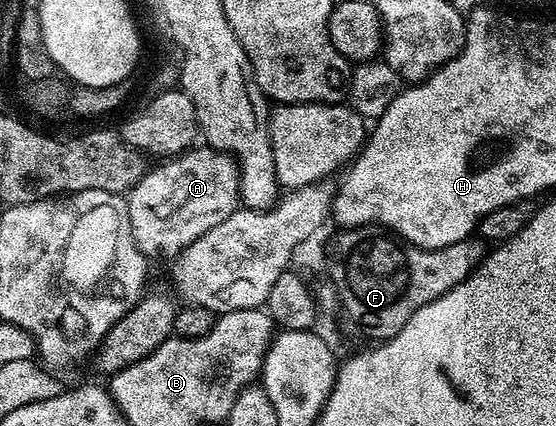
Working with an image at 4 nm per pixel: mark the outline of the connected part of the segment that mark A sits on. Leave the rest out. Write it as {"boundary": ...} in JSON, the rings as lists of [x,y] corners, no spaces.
{"boundary":[[[191,148],[169,160],[163,161],[162,166],[147,169],[146,175],[140,179],[128,192],[130,203],[130,223],[132,236],[136,240],[136,248],[145,254],[147,259],[167,258],[173,260],[188,244],[200,240],[204,232],[216,228],[234,211],[239,209],[240,195],[238,193],[238,164],[229,154],[213,148]]]}

